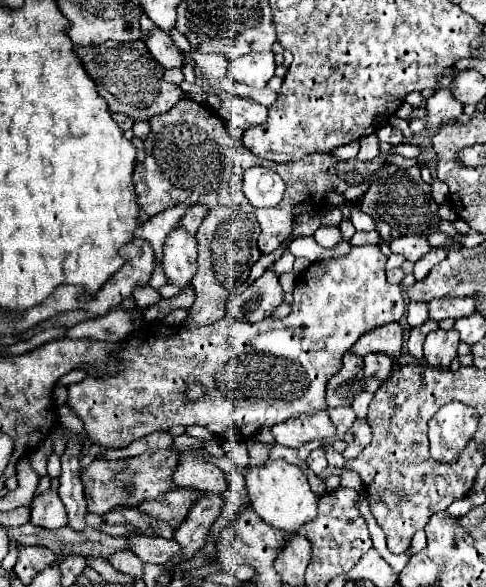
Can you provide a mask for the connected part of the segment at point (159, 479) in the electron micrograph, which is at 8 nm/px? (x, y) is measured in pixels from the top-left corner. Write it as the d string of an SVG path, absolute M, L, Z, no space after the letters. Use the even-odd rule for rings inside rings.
M175 448L145 452L141 456L133 456L133 458L125 458L125 460L95 458L87 468L81 470L81 480L85 486L89 512L103 516L119 506L135 508L135 506L143 504L145 500L161 500L161 496L165 492L179 488L173 482L175 470L177 470L177 450Z

